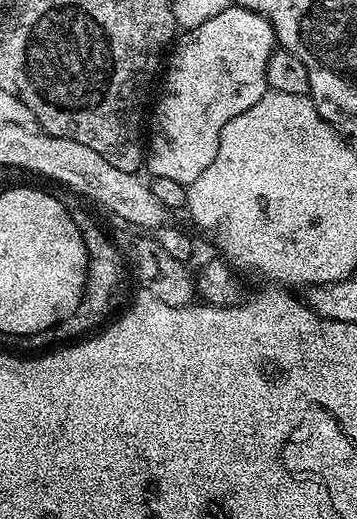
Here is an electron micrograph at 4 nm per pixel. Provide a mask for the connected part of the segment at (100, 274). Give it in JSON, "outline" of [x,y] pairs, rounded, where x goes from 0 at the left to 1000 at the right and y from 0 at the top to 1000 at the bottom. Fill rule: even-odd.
{"outline":[[[210,405],[204,418],[213,426],[213,441],[224,441],[224,457],[235,457],[241,555],[230,566],[224,588],[213,588],[213,595],[199,607],[179,611],[179,618],[168,618],[151,630],[137,630],[132,638],[81,647],[78,661],[106,669],[95,672],[140,672],[154,665],[182,663],[188,657],[216,655],[221,649],[283,632],[345,590],[342,574],[353,568],[353,538],[359,545],[359,507],[345,486],[342,491],[331,486],[328,472],[286,447],[283,434],[246,408]]]}

